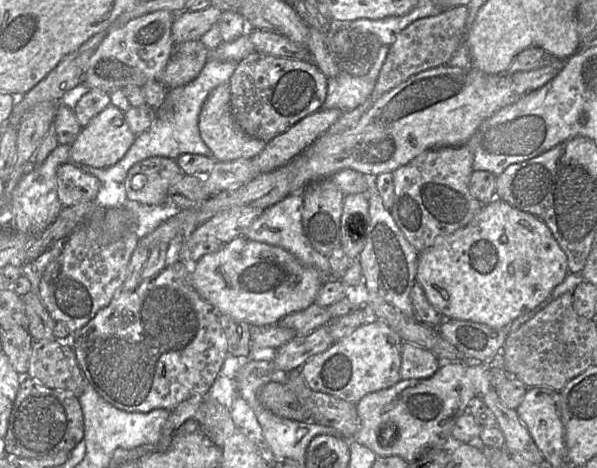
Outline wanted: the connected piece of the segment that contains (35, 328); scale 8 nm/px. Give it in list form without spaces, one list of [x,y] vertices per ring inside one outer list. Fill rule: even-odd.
[[[29,292],[22,296],[28,320],[27,331],[34,341],[55,340],[53,330],[56,321],[53,320],[44,307],[37,292]]]

